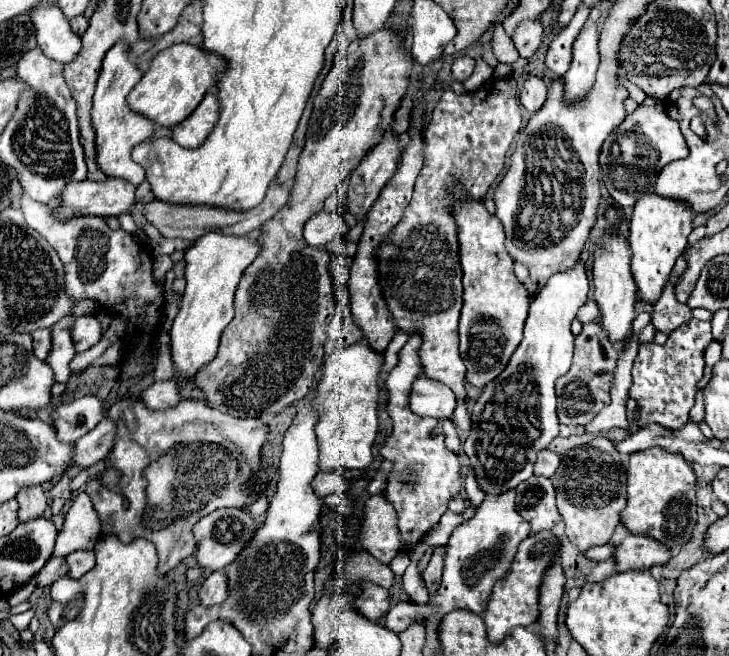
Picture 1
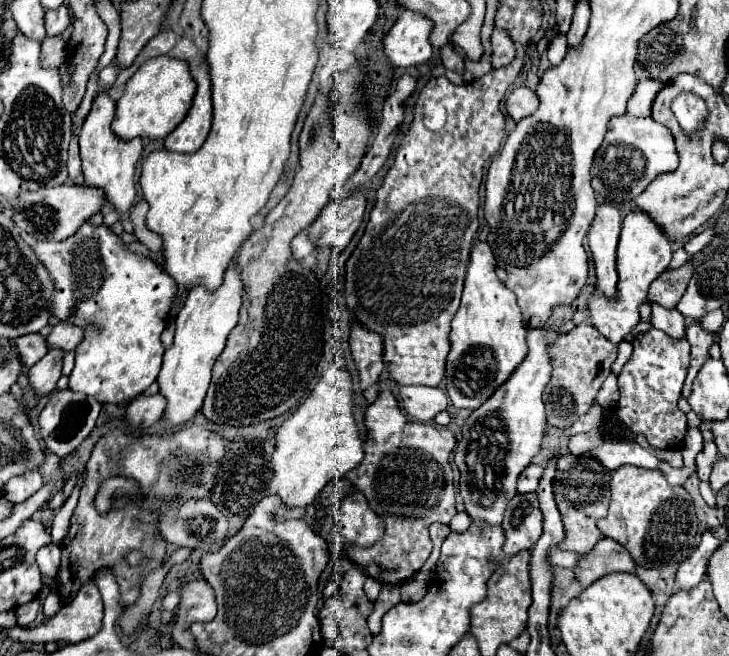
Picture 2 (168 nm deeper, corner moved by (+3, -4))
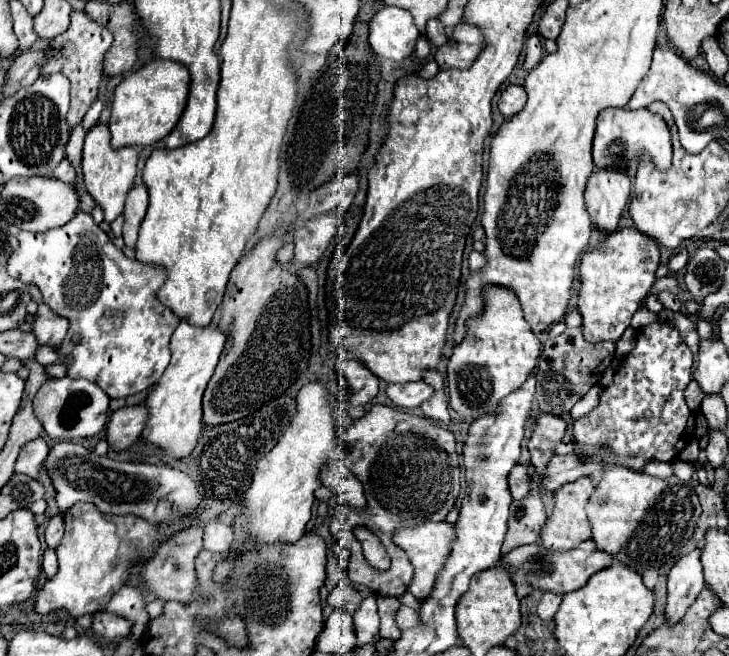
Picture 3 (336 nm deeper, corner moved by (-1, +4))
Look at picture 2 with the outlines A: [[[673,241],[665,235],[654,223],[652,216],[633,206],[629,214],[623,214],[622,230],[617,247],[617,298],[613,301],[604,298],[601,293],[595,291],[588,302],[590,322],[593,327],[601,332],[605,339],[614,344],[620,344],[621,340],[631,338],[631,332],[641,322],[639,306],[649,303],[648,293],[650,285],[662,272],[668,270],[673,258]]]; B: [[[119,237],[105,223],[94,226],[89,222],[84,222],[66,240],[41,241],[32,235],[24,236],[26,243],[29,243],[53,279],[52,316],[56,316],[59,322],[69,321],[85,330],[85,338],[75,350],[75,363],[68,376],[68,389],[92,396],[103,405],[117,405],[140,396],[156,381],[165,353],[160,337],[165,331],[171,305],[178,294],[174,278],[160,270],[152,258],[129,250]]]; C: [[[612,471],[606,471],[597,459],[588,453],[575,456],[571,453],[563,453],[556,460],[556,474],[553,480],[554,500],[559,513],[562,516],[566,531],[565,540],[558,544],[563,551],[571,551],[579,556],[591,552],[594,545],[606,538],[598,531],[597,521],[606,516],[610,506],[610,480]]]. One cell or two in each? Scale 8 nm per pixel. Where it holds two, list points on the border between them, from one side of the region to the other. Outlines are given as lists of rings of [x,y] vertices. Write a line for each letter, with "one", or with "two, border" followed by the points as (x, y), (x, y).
A: one
B: one
C: one

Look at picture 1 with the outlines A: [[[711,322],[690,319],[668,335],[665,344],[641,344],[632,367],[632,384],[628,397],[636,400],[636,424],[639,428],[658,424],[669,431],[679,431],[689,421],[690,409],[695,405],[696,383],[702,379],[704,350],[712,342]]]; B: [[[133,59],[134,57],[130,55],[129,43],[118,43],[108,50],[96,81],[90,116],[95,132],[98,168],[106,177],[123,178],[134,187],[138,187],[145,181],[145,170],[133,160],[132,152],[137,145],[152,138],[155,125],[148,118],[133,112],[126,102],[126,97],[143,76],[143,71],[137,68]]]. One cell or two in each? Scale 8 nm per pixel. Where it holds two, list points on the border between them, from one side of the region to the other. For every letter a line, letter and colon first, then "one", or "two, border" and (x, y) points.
A: one
B: one

